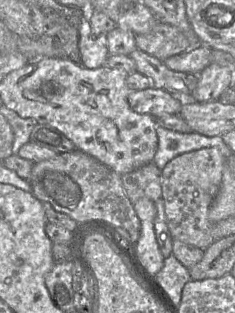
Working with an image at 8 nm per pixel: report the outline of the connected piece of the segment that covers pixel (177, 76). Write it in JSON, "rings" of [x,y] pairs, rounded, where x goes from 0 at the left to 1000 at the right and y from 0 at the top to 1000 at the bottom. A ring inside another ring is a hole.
{"rings":[[[587,153],[549,182],[574,198],[579,230],[626,243],[655,281],[698,284],[740,310],[766,310],[779,332],[830,323],[817,304],[843,272],[843,236],[736,227],[694,195]]]}

